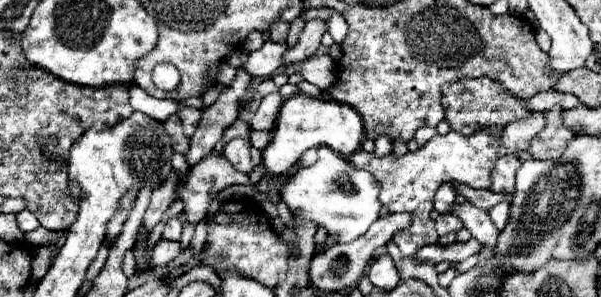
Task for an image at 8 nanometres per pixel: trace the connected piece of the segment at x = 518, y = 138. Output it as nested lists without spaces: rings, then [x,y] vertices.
[[[533,112],[529,118],[515,120],[515,122],[507,124],[497,142],[493,142],[493,136],[489,130],[479,130],[471,136],[449,132],[445,136],[439,136],[439,134],[433,136],[423,148],[419,148],[417,152],[407,152],[401,158],[395,158],[393,154],[377,158],[371,152],[357,150],[349,156],[349,162],[353,162],[353,166],[357,166],[357,168],[369,170],[369,174],[373,174],[377,178],[377,182],[381,186],[379,200],[383,206],[389,208],[389,212],[411,212],[413,214],[411,226],[393,238],[395,244],[401,248],[401,252],[405,256],[411,256],[419,248],[423,248],[427,244],[435,244],[439,240],[439,234],[437,234],[429,214],[433,210],[433,196],[443,182],[457,180],[457,182],[469,184],[473,188],[489,188],[491,186],[491,170],[493,170],[497,158],[503,154],[509,154],[509,152],[527,150],[529,142],[535,138],[535,134],[543,126],[545,126],[543,114]]]

